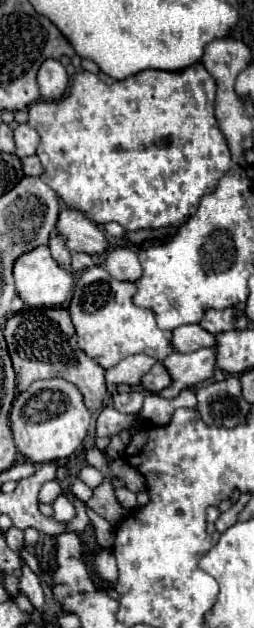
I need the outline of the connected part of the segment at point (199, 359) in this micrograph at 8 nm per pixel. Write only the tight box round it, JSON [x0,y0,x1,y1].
[160,348,216,398]

